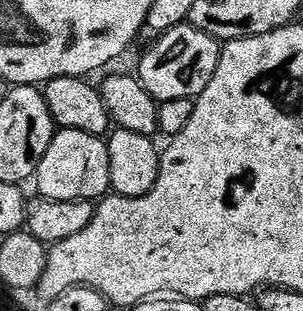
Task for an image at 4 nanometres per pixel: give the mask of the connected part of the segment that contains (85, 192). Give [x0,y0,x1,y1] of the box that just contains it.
[38,130,111,201]

